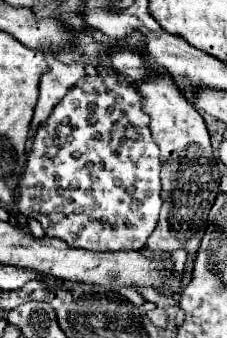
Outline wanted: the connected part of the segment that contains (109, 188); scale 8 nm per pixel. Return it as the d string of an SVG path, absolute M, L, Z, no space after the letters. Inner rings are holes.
M96 72L96 74L86 74L84 78L80 78L70 90L68 94L54 106L52 114L46 118L46 122L40 124L40 128L36 130L34 138L32 138L32 146L28 150L28 160L26 160L26 168L22 172L22 178L18 182L18 190L16 190L16 210L18 214L26 216L26 218L34 218L42 224L46 236L56 236L62 238L68 246L76 246L76 248L88 248L88 250L96 250L96 252L118 252L118 250L142 250L146 240L150 238L150 234L156 228L158 222L158 214L160 214L160 150L154 144L152 136L150 136L150 118L148 114L142 110L142 96L136 90L134 82L128 78L120 78L116 74L104 74L104 72Z

